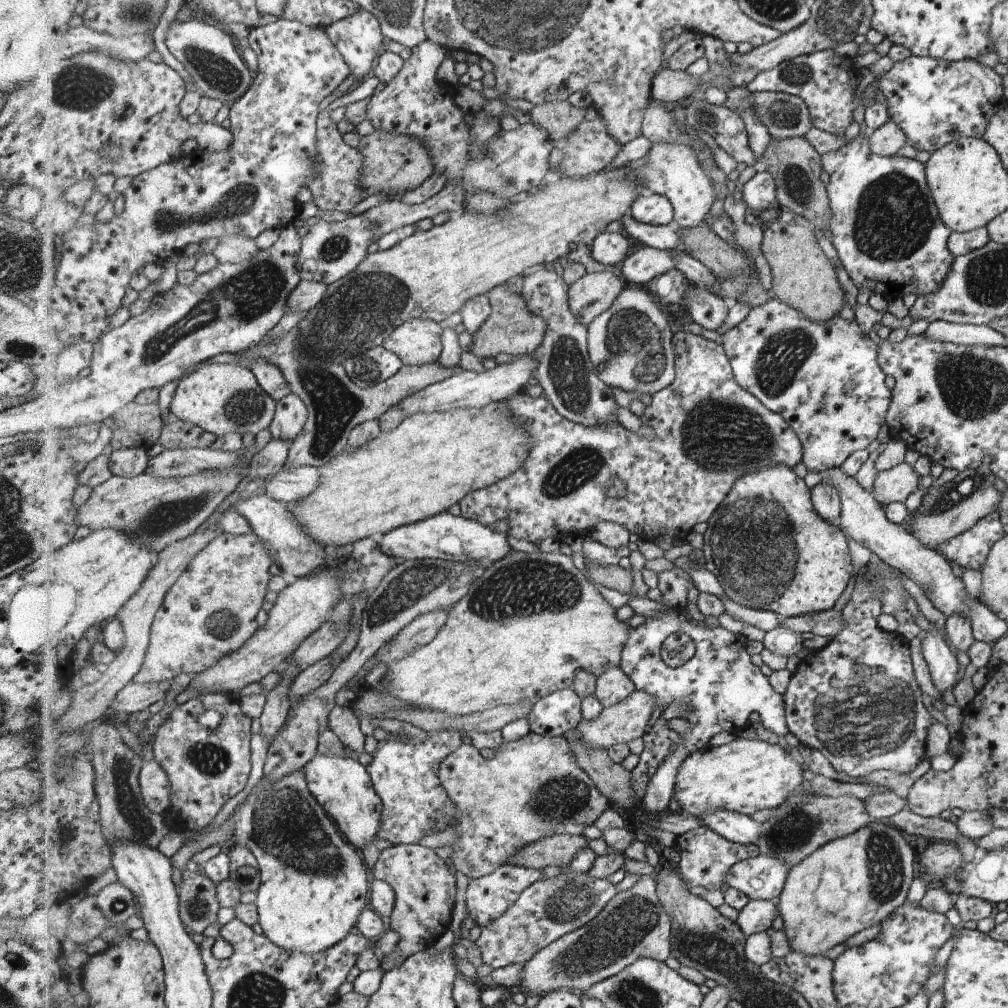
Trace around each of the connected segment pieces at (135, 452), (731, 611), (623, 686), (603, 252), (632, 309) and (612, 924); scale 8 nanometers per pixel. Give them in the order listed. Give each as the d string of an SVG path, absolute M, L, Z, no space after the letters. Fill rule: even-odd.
M123 447L110 455L111 470L114 475L135 478L148 471L147 450L143 447Z
M725 592L721 595L721 602L724 607L724 612L736 620L748 623L752 627L759 628L765 633L775 630L781 625L783 619L773 610L764 611L757 608L749 608L740 602L735 602Z
M619 667L605 672L598 678L595 695L604 707L610 707L629 698L636 689L634 680Z
M624 230L601 233L593 244L592 255L603 264L620 267L629 256L631 240Z
M631 286L622 290L620 298L613 306L588 326L588 349L590 358L602 379L615 388L626 391L649 394L651 397L657 392L665 390L676 379L677 350L674 348L674 333L671 315L659 304L657 297L649 292L645 286Z
M657 875L642 876L631 888L617 893L617 896L611 900L606 908L603 908L603 912L591 923L558 938L553 944L547 946L537 956L526 962L523 980L521 980L521 988L524 992L528 995L537 994L542 997L547 992L559 989L575 990L576 988L579 993L584 993L597 983L623 972L625 967L629 968L637 960L651 957L664 961L671 957L673 921L659 898L659 885Z

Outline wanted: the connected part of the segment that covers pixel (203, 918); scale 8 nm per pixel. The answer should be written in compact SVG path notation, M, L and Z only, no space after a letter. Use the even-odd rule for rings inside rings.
M202 870L182 871L180 885L180 912L190 933L203 934L217 922L221 910L217 883Z

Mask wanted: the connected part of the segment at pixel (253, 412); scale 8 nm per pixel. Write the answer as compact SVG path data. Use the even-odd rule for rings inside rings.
M229 360L211 362L190 373L178 384L170 403L173 419L200 426L217 437L235 433L256 436L270 428L277 410L278 402L263 390L256 374L245 364Z

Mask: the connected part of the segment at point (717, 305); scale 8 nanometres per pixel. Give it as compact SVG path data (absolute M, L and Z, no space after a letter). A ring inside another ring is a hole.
M691 286L687 298L690 318L702 328L717 332L725 324L730 311L722 299L709 290Z

